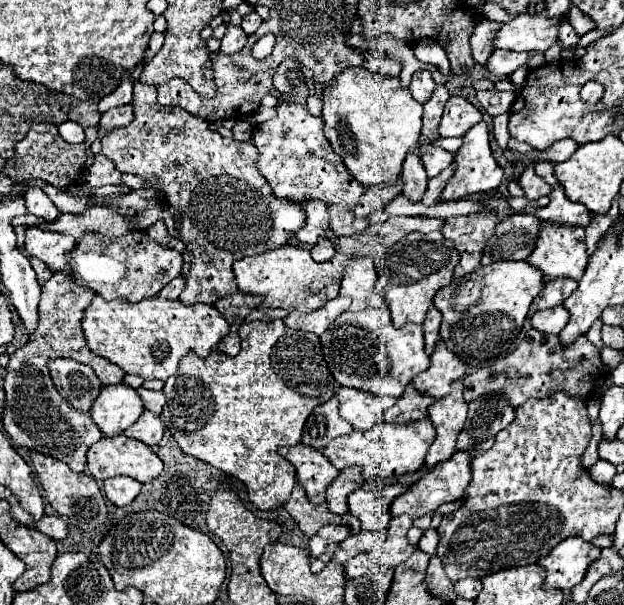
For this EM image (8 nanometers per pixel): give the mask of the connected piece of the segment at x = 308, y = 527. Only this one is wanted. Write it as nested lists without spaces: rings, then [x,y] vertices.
[[[300,484],[294,486],[290,498],[284,502],[284,508],[290,512],[290,516],[296,520],[296,524],[300,526],[300,530],[312,538],[324,524],[344,524],[344,526],[350,526],[352,528],[352,534],[358,534],[360,532],[360,524],[358,520],[354,520],[354,516],[350,514],[344,514],[344,516],[338,516],[338,514],[332,514],[328,512],[328,506],[326,504],[310,504],[308,498],[306,498],[306,492]]]

